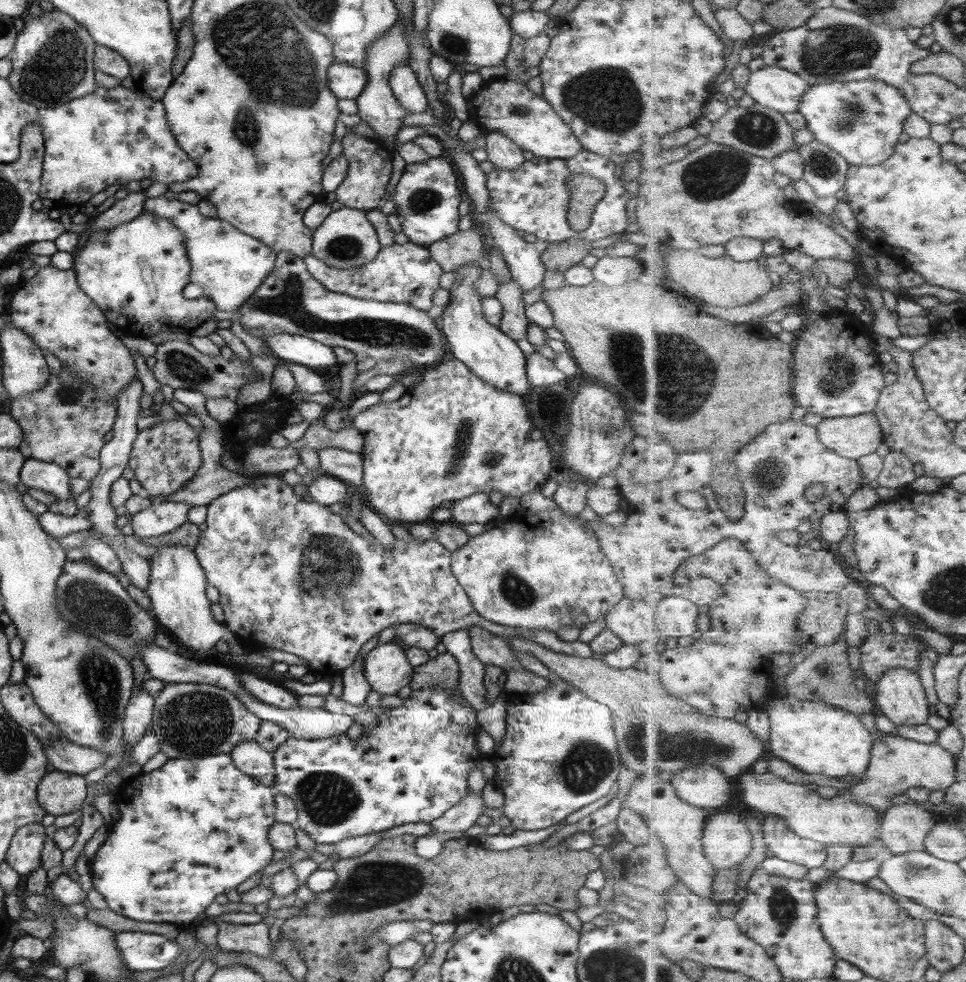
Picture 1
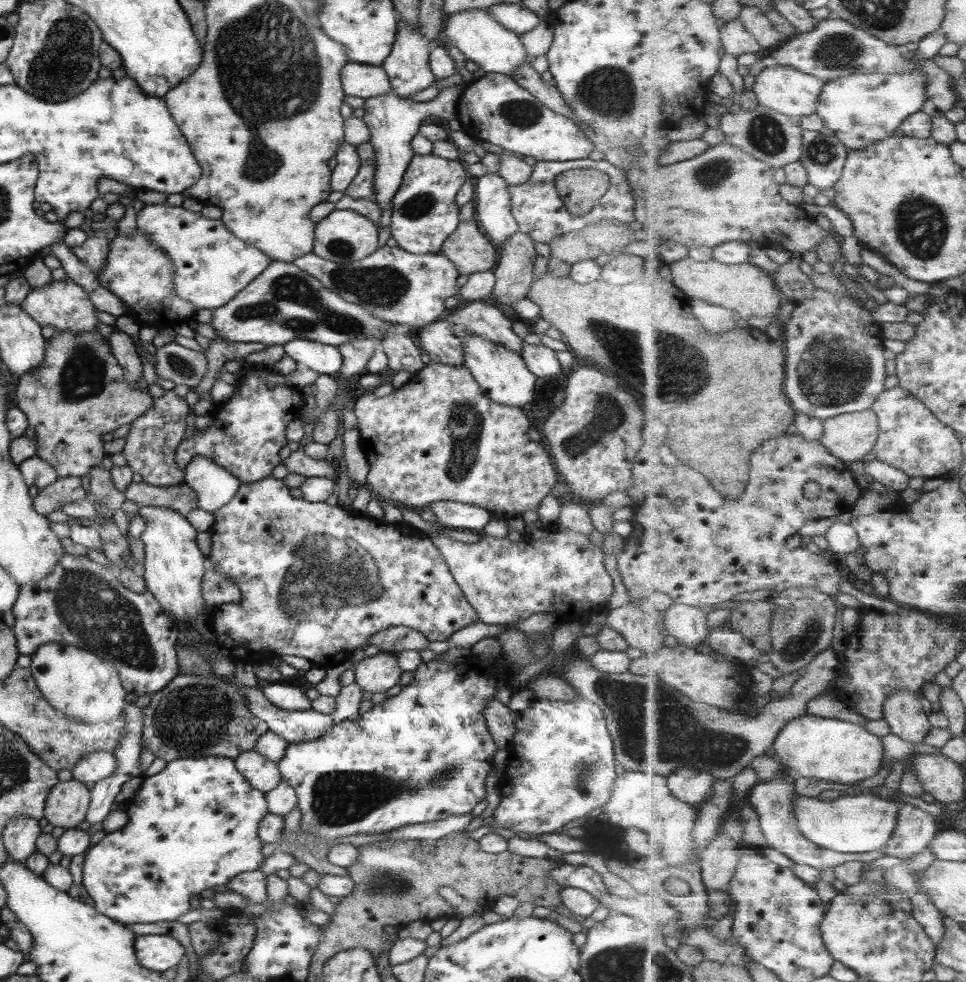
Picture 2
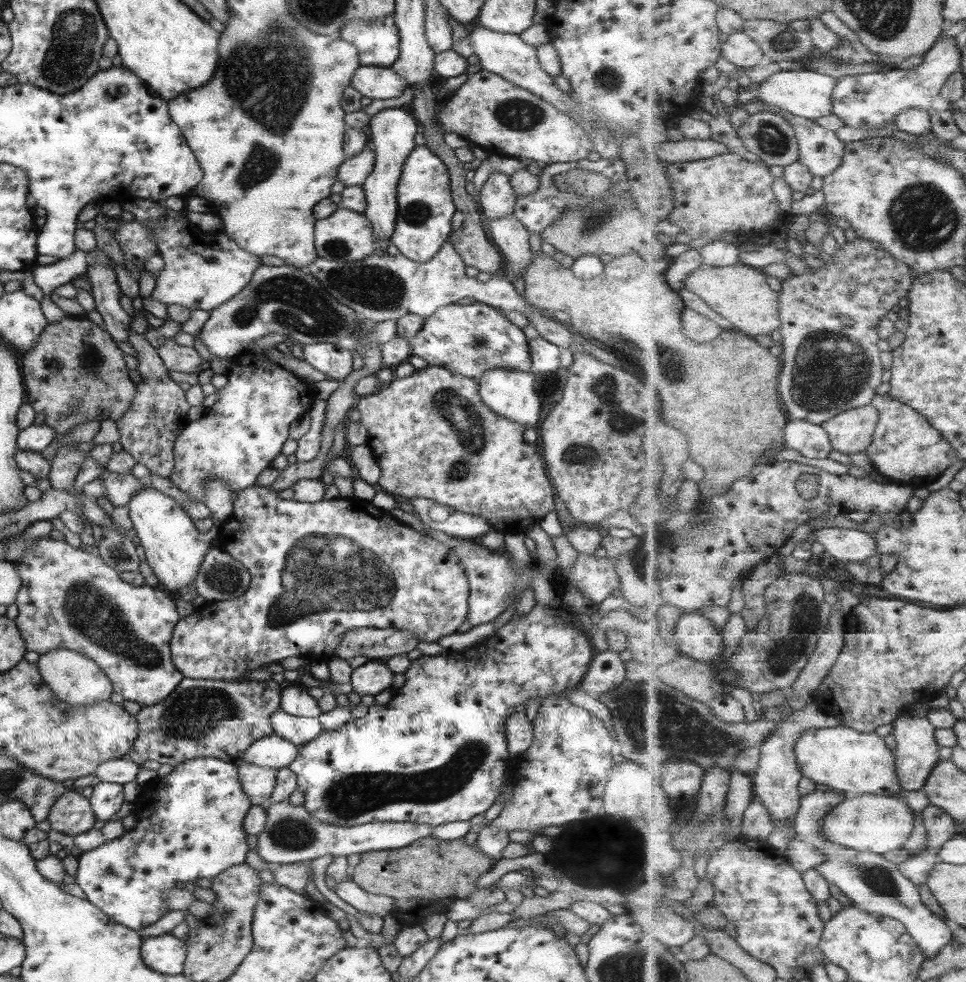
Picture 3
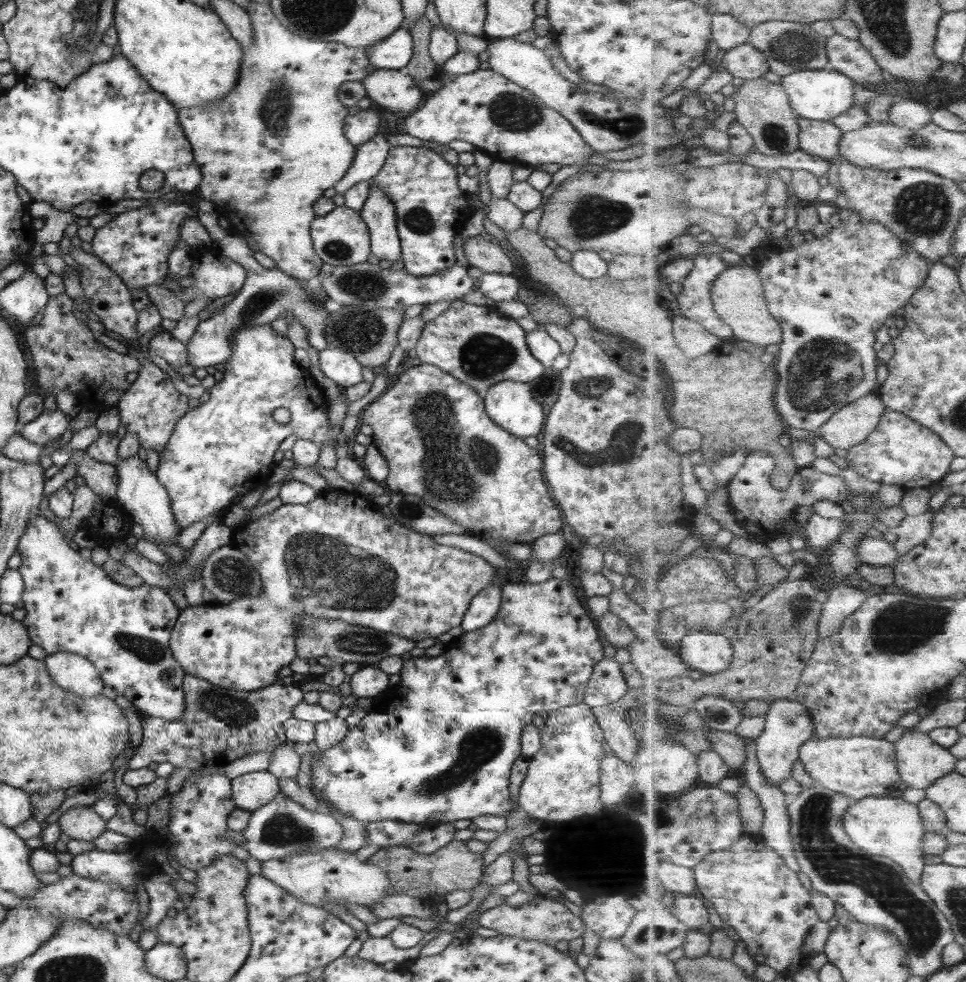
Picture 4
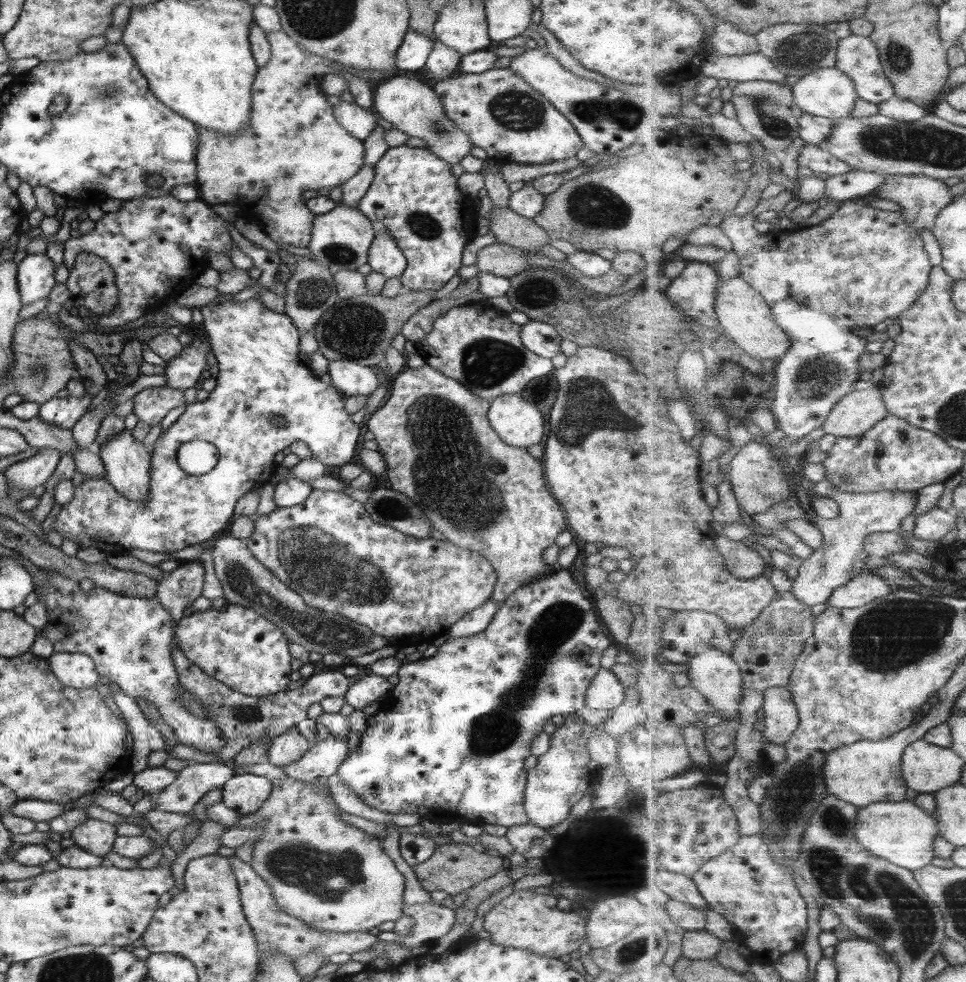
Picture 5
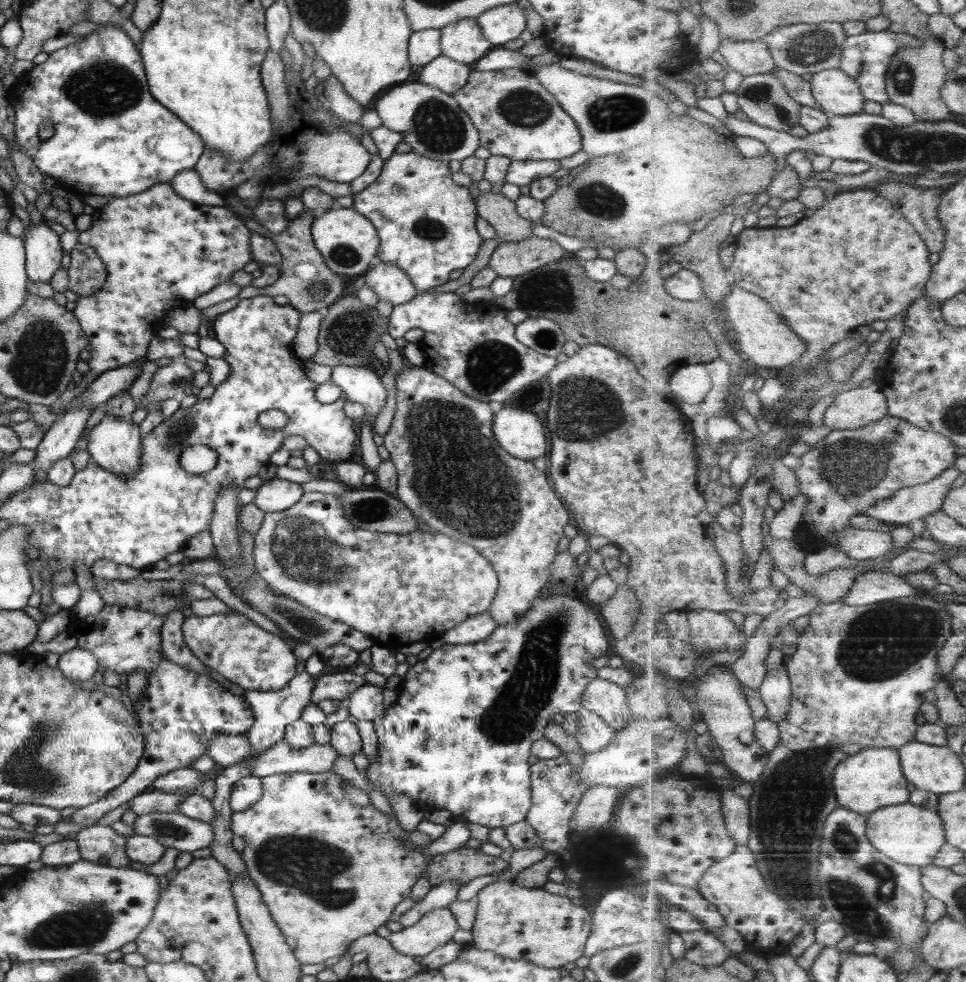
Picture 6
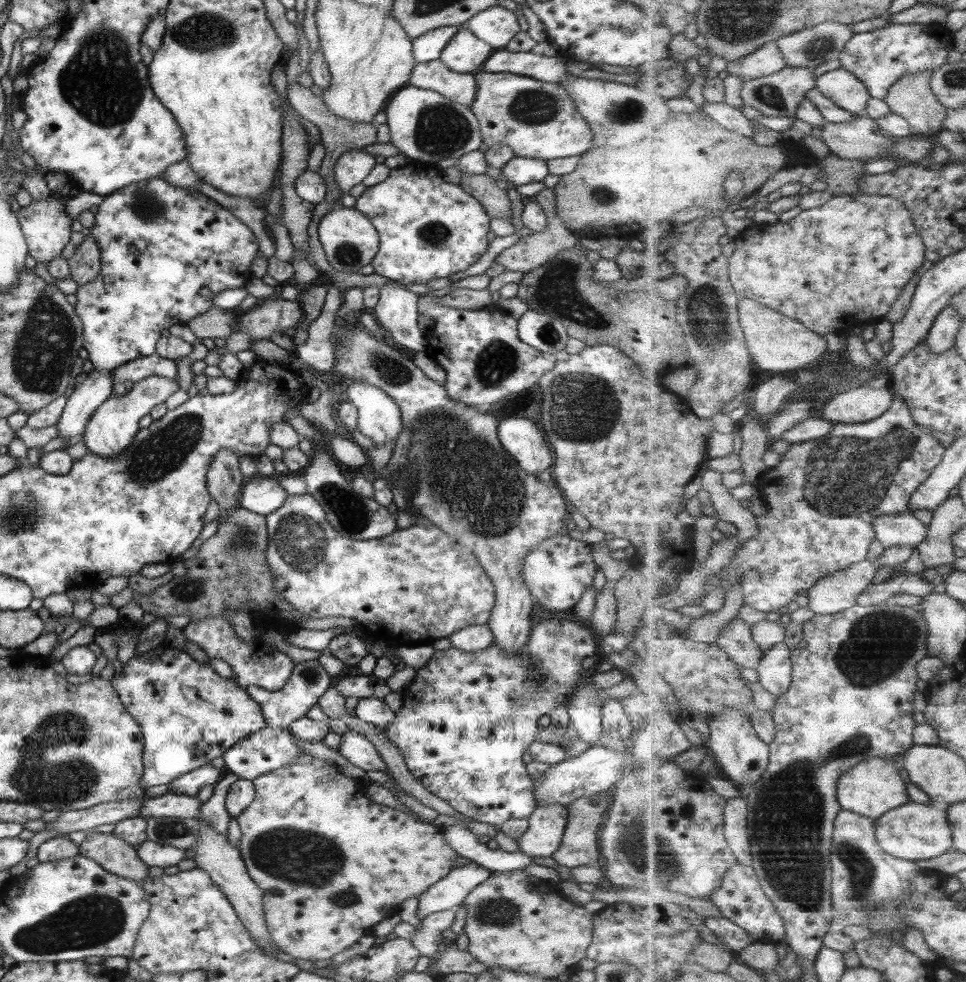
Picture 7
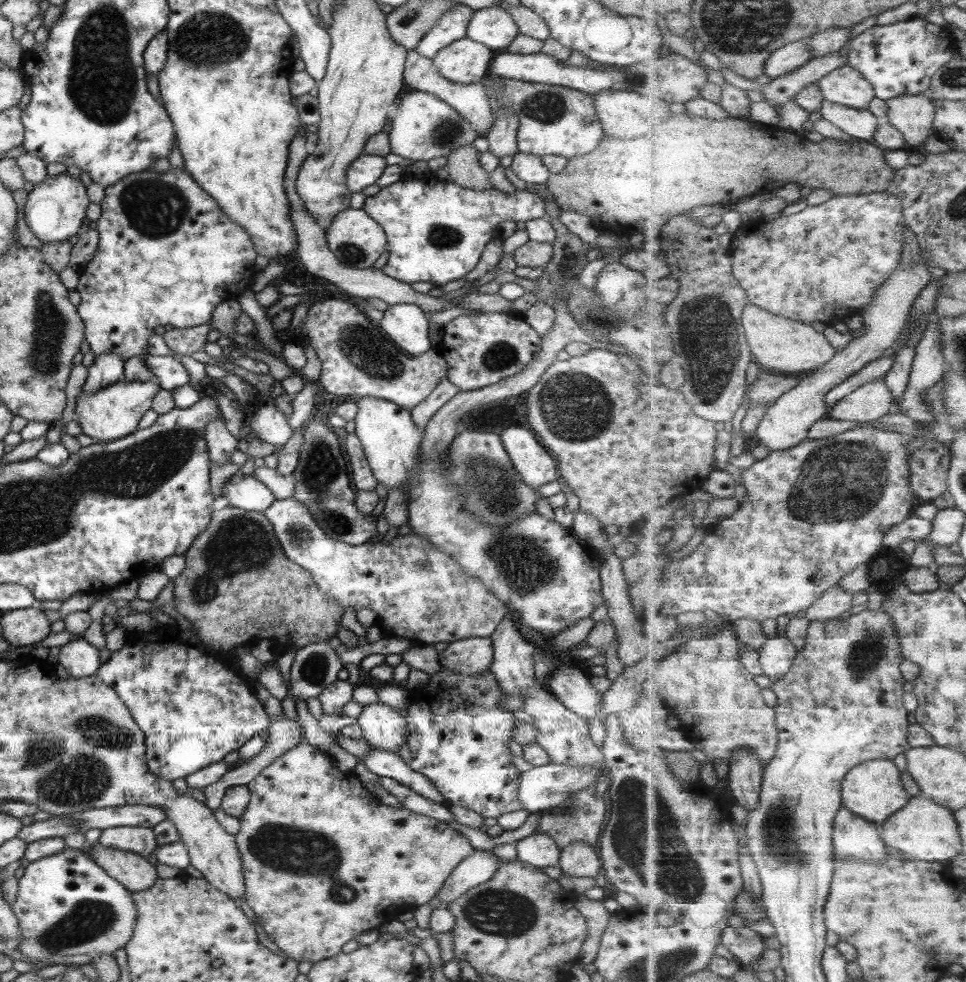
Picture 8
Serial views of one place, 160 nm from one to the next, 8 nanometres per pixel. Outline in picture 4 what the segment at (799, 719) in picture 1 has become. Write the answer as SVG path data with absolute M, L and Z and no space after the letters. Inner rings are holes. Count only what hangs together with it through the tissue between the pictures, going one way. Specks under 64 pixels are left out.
M870 736L808 740L800 750L800 762L816 784L845 793L856 801L865 797L901 798L908 784L902 779L895 742Z

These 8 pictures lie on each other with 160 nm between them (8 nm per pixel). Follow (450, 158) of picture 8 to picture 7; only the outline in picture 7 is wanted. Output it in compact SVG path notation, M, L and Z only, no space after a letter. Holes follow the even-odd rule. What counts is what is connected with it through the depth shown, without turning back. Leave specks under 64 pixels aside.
M462 172L458 184L463 192L469 193L490 218L503 218L511 221L510 201L506 190L493 178L485 174L475 175Z

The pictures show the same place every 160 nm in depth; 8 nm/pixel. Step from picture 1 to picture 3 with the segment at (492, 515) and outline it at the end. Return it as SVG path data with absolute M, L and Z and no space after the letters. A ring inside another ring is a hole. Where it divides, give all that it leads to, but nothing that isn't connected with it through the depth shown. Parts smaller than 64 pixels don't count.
M411 498L407 502L413 506L423 526L437 529L453 538L477 541L490 528L487 519L482 516L465 514L433 500Z

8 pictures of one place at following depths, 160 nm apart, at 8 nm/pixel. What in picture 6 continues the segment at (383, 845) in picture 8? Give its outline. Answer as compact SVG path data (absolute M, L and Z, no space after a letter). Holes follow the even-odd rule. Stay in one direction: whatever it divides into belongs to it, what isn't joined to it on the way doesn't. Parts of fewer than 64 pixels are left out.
M333 771L327 772L293 772L287 774L272 774L264 776L261 779L262 795L261 798L245 809L243 812L232 812L230 814L229 830L235 836L240 836L245 841L245 848L240 852L242 856L247 876L253 885L257 886L257 891L261 895L261 901L265 903L271 920L275 922L277 930L285 939L285 943L291 948L293 957L299 962L299 965L319 964L333 957L343 956L347 953L347 946L361 936L374 934L377 928L383 926L383 923L389 921L393 914L393 909L409 897L410 889L413 884L419 880L421 875L426 876L426 864L431 856L424 855L417 851L411 851L401 845L398 838L407 839L415 846L427 846L433 840L429 836L417 831L405 832L398 824L392 814L383 814L375 810L371 804L364 807L351 805L343 797L343 791L340 785L341 778Z

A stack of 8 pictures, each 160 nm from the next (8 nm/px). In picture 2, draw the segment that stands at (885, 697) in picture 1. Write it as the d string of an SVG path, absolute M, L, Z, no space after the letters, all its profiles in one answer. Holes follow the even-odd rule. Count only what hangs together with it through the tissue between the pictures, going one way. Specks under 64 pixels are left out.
M907 689L891 693L884 704L884 720L889 724L890 732L901 739L924 743L933 726L917 698Z

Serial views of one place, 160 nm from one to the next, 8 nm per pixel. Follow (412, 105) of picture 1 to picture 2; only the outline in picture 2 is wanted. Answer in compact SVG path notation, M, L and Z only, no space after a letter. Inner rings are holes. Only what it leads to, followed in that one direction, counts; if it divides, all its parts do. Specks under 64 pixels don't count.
M398 19L398 29L390 48L391 52L380 65L389 79L390 91L393 94L407 99L412 94L413 96L415 93L418 94L421 90L427 91L429 88L433 88L436 80L429 71L429 50L431 47L432 44L419 33L419 29L412 28L406 22Z

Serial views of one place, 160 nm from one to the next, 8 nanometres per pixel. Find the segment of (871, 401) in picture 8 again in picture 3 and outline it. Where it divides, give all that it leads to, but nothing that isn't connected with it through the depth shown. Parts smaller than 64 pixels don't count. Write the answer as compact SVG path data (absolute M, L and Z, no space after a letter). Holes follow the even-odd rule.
M871 404L843 412L825 422L822 428L829 434L834 450L850 455L871 447L879 420L880 413Z

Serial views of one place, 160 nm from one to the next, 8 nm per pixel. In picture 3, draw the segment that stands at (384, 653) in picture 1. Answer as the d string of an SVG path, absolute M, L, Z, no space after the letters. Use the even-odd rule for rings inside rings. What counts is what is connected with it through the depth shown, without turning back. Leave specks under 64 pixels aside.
M367 660L352 670L351 690L360 696L364 694L374 696L381 691L391 690L393 675L383 661Z

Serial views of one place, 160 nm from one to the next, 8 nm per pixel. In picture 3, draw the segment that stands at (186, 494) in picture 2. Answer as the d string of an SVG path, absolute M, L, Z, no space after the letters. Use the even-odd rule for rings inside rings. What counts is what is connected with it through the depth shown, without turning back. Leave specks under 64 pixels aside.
M104 471L101 474L101 486L105 490L104 498L113 507L125 506L136 491L143 489L145 483L146 480L137 480L131 473L119 475Z

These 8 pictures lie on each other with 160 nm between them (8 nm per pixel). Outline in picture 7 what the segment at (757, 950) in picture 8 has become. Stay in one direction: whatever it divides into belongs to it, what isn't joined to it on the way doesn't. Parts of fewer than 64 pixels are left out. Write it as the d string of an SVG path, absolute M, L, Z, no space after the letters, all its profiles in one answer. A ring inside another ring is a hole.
M726 917L706 918L703 921L704 925L721 941L722 945L734 953L741 952L750 943L757 942L757 940L749 936L749 933Z

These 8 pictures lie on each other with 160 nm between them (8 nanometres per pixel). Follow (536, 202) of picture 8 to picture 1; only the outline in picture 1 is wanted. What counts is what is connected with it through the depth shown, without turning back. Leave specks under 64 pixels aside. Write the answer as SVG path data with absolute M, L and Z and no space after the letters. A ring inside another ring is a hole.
M429 157L417 164L406 164L394 192L394 213L397 214L401 230L409 243L427 247L432 242L457 232L457 207L462 192L459 176L446 157Z

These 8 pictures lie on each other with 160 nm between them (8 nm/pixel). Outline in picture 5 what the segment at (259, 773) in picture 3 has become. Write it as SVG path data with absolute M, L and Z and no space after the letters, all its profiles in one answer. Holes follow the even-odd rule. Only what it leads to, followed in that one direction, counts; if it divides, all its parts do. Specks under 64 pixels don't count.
M234 774L221 787L220 803L239 815L255 812L270 795L272 782L254 774Z

